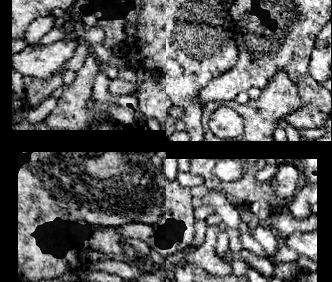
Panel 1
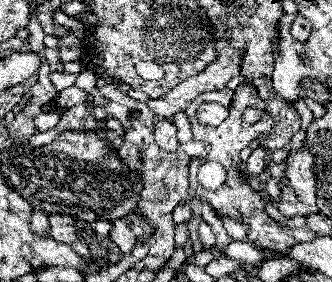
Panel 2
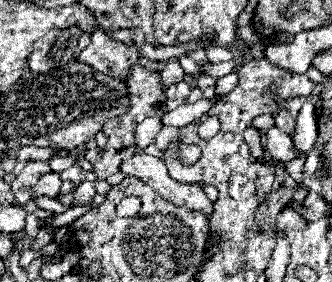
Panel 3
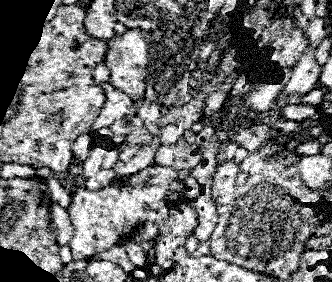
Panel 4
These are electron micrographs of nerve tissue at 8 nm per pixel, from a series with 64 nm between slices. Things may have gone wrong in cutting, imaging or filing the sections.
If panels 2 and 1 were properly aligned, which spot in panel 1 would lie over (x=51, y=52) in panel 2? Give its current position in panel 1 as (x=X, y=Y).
(x=97, y=36)

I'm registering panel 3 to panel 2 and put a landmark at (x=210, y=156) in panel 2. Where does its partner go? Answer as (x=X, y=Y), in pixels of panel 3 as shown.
(x=204, y=144)

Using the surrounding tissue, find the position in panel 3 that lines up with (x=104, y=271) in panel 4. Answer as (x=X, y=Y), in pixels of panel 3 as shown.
(x=309, y=117)

